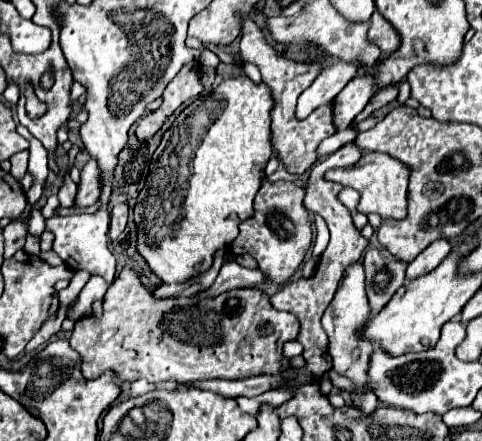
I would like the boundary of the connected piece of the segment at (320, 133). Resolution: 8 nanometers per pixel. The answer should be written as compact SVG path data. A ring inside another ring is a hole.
M239 16L241 22L241 60L243 62L251 62L261 70L261 78L265 82L265 86L271 90L271 98L273 98L273 110L271 110L271 130L273 130L273 148L277 150L277 156L281 158L281 162L285 164L285 168L289 172L295 174L303 174L305 170L309 170L313 166L313 162L317 160L315 156L315 148L317 144L331 136L335 132L333 126L333 110L331 104L325 104L314 110L309 118L305 120L297 120L293 116L295 112L295 102L297 96L311 84L313 78L317 78L319 74L319 64L301 64L301 62L291 62L281 58L271 44L267 44L263 30L257 28L257 24L249 18L249 16Z

